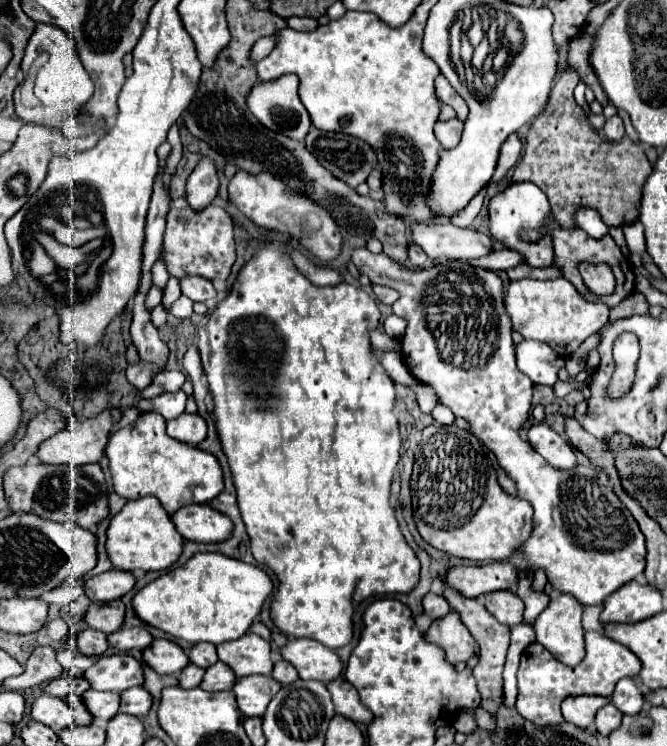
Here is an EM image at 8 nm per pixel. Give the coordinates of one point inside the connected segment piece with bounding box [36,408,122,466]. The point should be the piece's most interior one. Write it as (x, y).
(79, 443)

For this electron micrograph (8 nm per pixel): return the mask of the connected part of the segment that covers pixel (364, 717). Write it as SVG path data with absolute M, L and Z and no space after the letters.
M334 680L328 684L328 690L332 694L338 714L342 714L354 722L362 722L362 724L370 724L370 720L374 720L374 714L370 712L370 708L366 708L362 704L356 688L350 682Z

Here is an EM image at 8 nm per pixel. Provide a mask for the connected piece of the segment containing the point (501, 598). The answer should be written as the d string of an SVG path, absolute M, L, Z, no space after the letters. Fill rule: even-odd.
M498 590L484 596L484 606L500 624L514 626L520 624L524 614L524 602L512 590Z

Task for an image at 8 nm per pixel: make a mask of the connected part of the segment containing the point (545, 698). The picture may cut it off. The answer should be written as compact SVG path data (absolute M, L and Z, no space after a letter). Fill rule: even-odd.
M599 630L599 631L598 631ZM603 630L584 631L586 655L584 660L576 668L564 668L560 660L556 660L542 644L534 642L530 644L520 658L520 668L518 668L518 700L516 708L518 712L538 724L560 724L562 722L562 712L560 704L568 696L606 696L610 698L614 692L614 686L622 678L632 678L638 676L642 670L642 664L634 652L630 652L626 646L614 642L608 638Z

